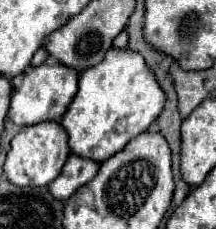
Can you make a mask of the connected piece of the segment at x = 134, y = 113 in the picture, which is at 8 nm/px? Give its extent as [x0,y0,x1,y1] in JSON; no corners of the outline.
[60,49,164,163]

